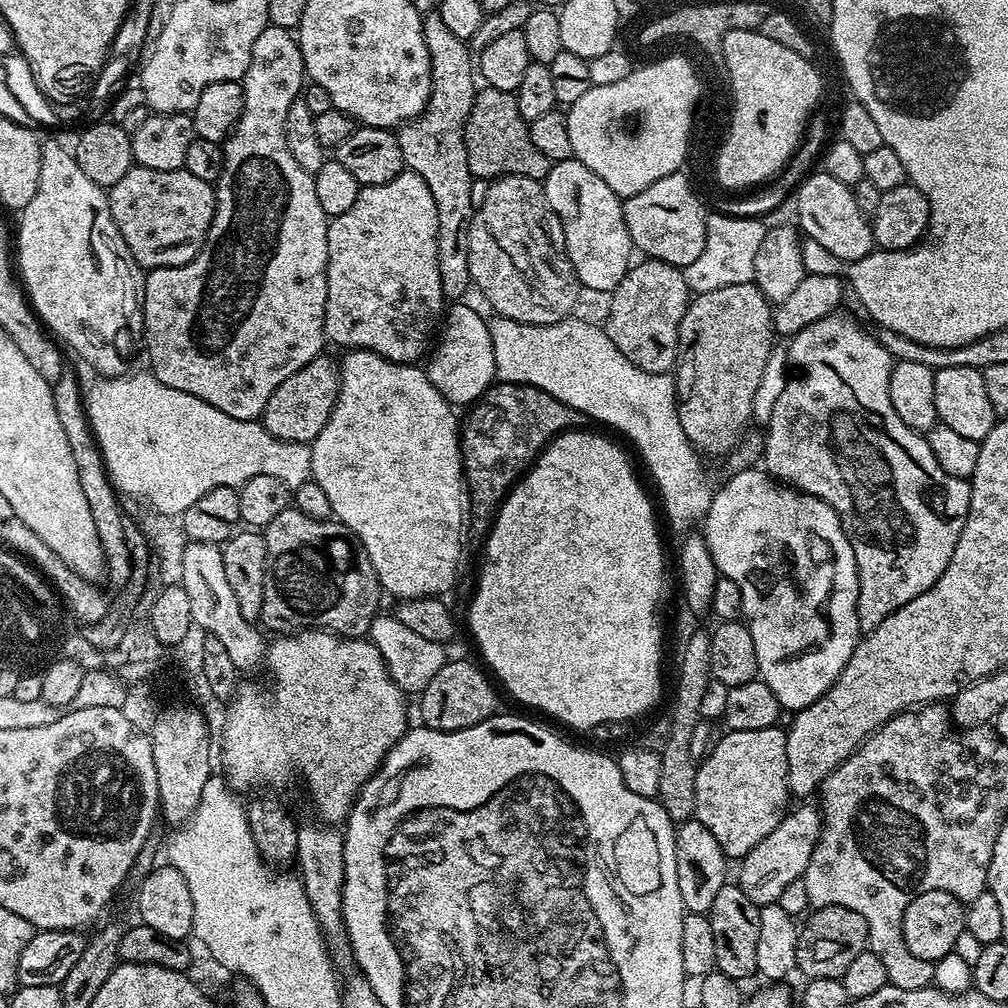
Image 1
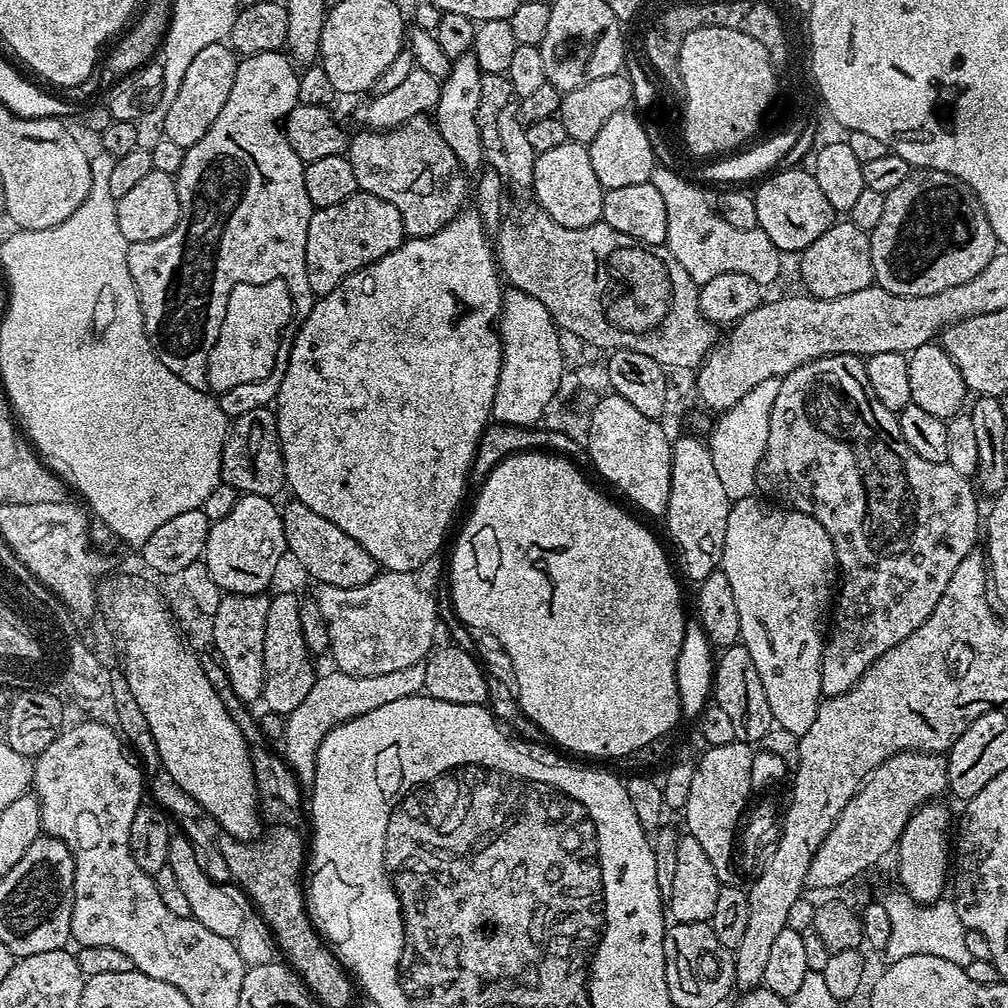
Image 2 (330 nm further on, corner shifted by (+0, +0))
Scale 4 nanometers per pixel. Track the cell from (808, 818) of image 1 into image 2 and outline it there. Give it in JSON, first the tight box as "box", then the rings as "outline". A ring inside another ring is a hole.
{"box":[807,752,948,888],"outline":[[[899,752],[891,756],[882,766],[875,768],[859,790],[846,802],[846,810],[834,822],[830,834],[818,846],[818,854],[814,854],[814,862],[810,862],[807,887],[840,888],[860,876],[871,864],[876,864],[884,855],[891,853],[899,845],[900,835],[910,822],[910,818],[924,804],[931,804],[941,799],[940,795],[948,792],[948,761],[943,755],[934,752]]]}

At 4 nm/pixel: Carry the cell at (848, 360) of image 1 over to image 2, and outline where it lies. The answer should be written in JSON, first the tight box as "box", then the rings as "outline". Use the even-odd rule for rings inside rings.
{"box":[756,354,982,698],"outline":[[[850,354],[823,356],[809,364],[798,366],[779,381],[778,398],[774,398],[774,406],[770,410],[770,438],[766,438],[766,450],[758,462],[756,486],[765,497],[822,522],[826,534],[832,536],[836,547],[836,566],[840,581],[838,595],[834,600],[836,625],[833,626],[832,632],[830,628],[827,633],[820,667],[820,695],[824,698],[849,692],[862,678],[862,674],[870,670],[874,661],[886,654],[886,650],[898,646],[902,638],[910,638],[910,634],[914,634],[914,630],[918,630],[918,626],[922,626],[922,622],[930,618],[934,606],[938,606],[938,598],[942,598],[942,590],[946,590],[954,570],[958,570],[958,562],[962,562],[962,558],[966,558],[966,554],[970,554],[977,547],[978,533],[982,528],[982,508],[980,512],[979,506],[976,505],[978,492],[973,481],[958,474],[948,463],[926,462],[926,458],[921,458],[919,454],[914,454],[914,450],[910,450],[906,438],[902,438],[897,413],[886,410],[886,406],[878,402],[874,390],[870,390],[870,378],[866,378],[864,360]]]}

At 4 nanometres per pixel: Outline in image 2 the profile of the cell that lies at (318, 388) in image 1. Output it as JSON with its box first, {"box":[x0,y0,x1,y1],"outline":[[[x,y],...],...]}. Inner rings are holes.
{"box":[220,407,285,498],"outline":[[[271,407],[255,408],[231,421],[220,459],[220,478],[223,483],[230,485],[237,494],[258,494],[259,496],[276,498],[279,497],[280,491],[285,491],[284,455],[278,438],[276,414]]]}

